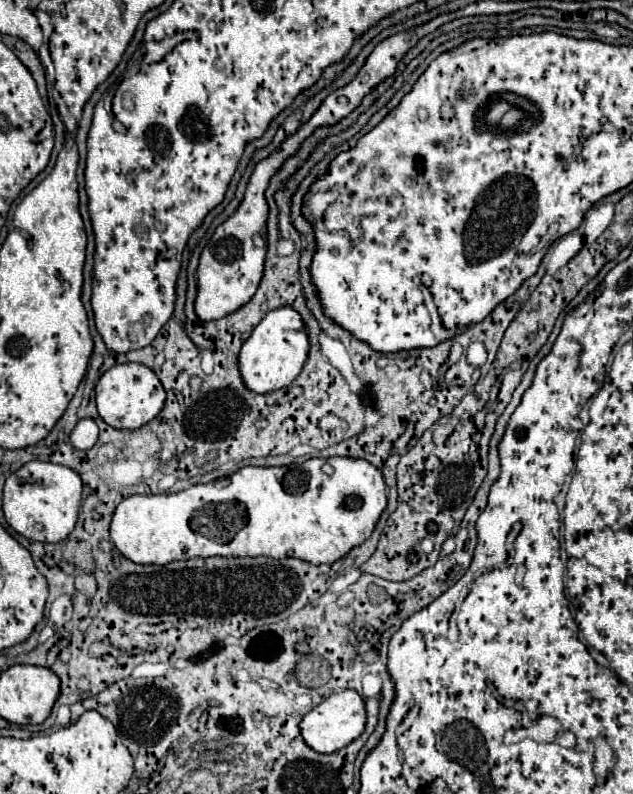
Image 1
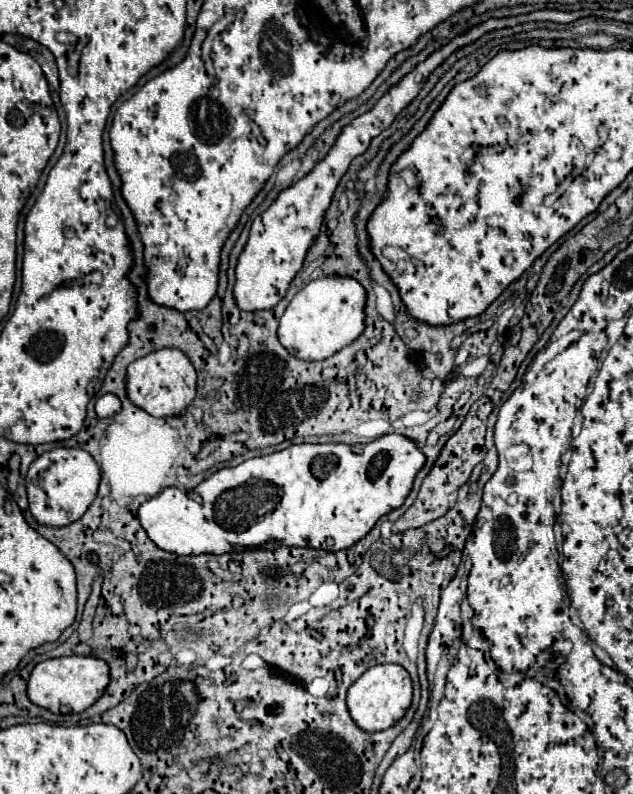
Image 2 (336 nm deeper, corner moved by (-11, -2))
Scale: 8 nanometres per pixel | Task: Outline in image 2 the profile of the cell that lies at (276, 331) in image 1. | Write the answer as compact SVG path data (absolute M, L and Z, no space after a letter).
M324 276L308 282L288 304L278 338L284 348L294 350L302 360L324 360L352 344L364 332L366 290L352 276Z

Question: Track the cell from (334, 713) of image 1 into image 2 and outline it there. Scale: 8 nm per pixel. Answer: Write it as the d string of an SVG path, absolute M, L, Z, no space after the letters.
M378 664L368 668L348 690L348 710L354 722L366 732L380 732L394 726L412 702L412 680L400 664Z

